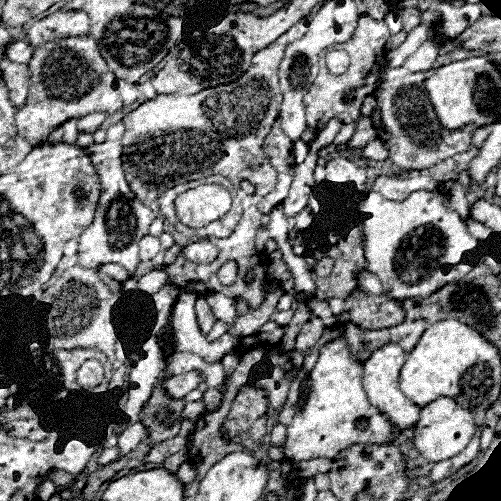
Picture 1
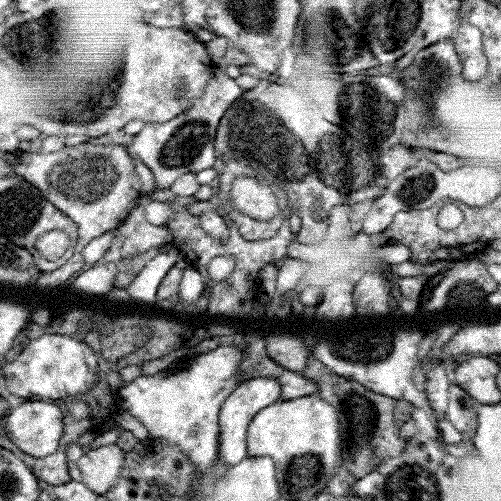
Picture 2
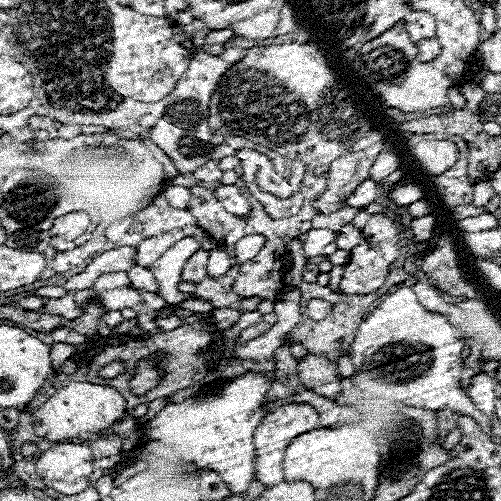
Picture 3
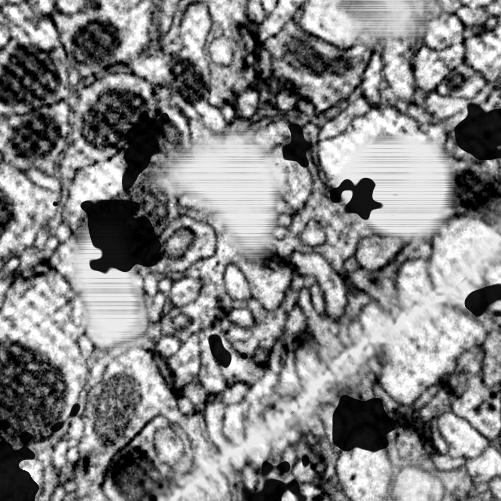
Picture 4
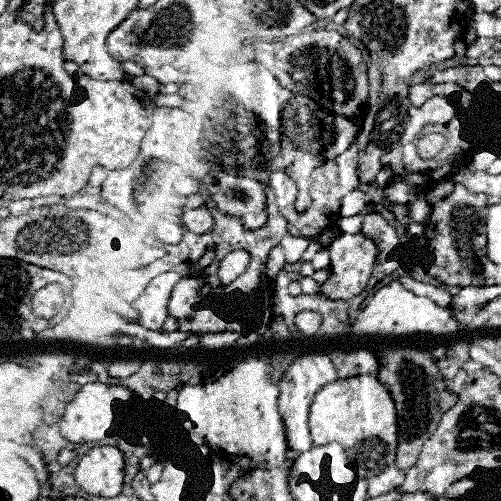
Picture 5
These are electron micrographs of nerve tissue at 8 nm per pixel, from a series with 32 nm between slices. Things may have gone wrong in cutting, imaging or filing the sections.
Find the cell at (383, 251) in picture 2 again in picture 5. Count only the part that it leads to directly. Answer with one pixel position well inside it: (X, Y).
(398, 191)

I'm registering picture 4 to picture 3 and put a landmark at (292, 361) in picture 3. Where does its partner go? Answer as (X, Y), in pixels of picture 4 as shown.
(356, 271)

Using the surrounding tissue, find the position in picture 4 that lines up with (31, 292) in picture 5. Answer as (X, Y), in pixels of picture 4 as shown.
(153, 455)

